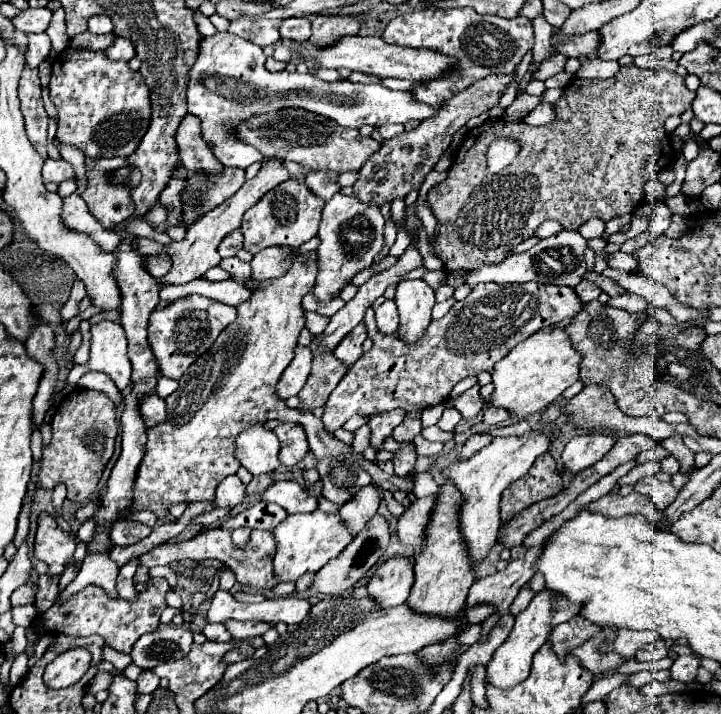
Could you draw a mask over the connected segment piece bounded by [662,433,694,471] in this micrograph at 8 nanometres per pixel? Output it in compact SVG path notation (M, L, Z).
M674 433L674 435L668 437L668 439L664 439L664 441L662 441L662 447L668 449L668 451L682 463L680 471L692 469L692 465L694 465L694 453L684 445L684 441L682 441L682 437L680 437L678 433Z

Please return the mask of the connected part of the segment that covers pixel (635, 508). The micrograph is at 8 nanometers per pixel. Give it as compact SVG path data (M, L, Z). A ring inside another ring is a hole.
M608 493L604 497L600 497L598 501L592 501L584 507L580 507L580 511L592 511L592 513L600 513L608 519L616 519L616 517L624 517L624 515L642 515L646 517L652 525L660 519L664 519L664 513L654 509L654 505L650 503L650 497L640 495L640 493L630 493L630 495L620 495L620 493Z

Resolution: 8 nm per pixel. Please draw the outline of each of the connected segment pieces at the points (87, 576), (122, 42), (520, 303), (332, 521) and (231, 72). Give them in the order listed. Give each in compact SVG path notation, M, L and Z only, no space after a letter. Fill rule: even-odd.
M100 553L96 557L86 555L82 571L66 587L66 591L62 593L62 599L68 599L70 595L78 593L80 591L80 585L100 585L110 599L116 599L118 597L118 591L116 591L118 571L120 571L120 567L110 557L104 557Z
M116 37L116 41L106 49L108 57L112 59L122 59L122 61L130 61L132 57L136 57L136 47L132 45L130 39L126 37Z
M480 283L466 299L456 301L446 317L432 321L424 341L404 345L396 333L392 337L380 335L376 329L375 311L370 307L364 315L364 325L374 345L352 369L348 369L328 397L326 413L322 417L324 427L332 433L356 413L376 415L392 409L404 409L410 413L444 403L458 381L468 375L478 375L480 371L492 373L494 365L520 341L548 325L574 317L580 309L584 309L584 303L572 287L542 283Z
M316 509L312 513L288 515L274 529L274 539L276 539L274 573L278 581L296 581L306 571L312 571L312 573L320 571L330 559L338 557L354 537L338 513L324 513Z
M216 33L202 39L188 83L188 113L202 121L202 139L212 145L222 165L246 169L262 161L264 157L258 149L238 139L238 127L252 117L288 107L312 111L348 129L360 129L362 125L378 127L384 123L406 123L410 119L426 121L434 117L442 105L428 105L414 99L408 91L392 91L382 85L358 85L350 81L324 83L310 73L300 75L286 69L270 73L264 67L264 53L258 45L232 33Z

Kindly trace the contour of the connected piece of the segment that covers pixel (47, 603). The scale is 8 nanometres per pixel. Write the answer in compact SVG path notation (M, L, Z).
M40 575L38 579L38 591L36 591L36 611L46 613L58 597L58 581L48 579L46 575Z

